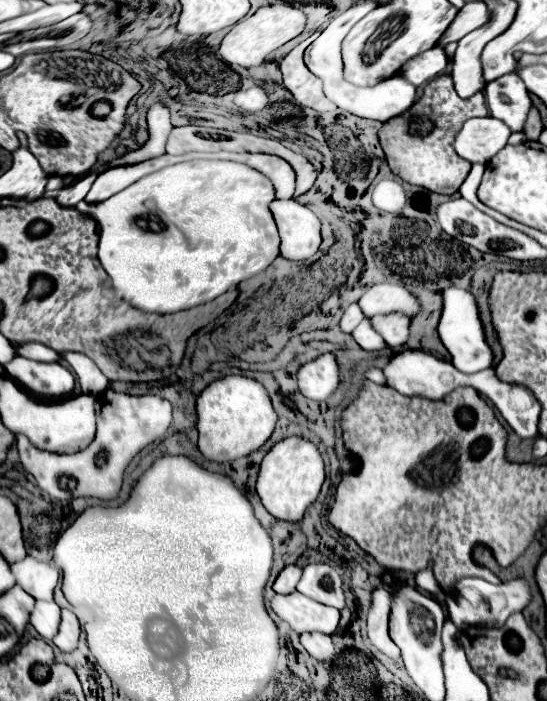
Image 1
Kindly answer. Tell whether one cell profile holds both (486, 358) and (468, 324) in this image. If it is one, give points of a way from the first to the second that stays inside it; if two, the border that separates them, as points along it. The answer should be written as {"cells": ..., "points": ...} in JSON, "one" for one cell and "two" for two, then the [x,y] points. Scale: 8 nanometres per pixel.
{"cells":"one","points":[[476,342]]}

